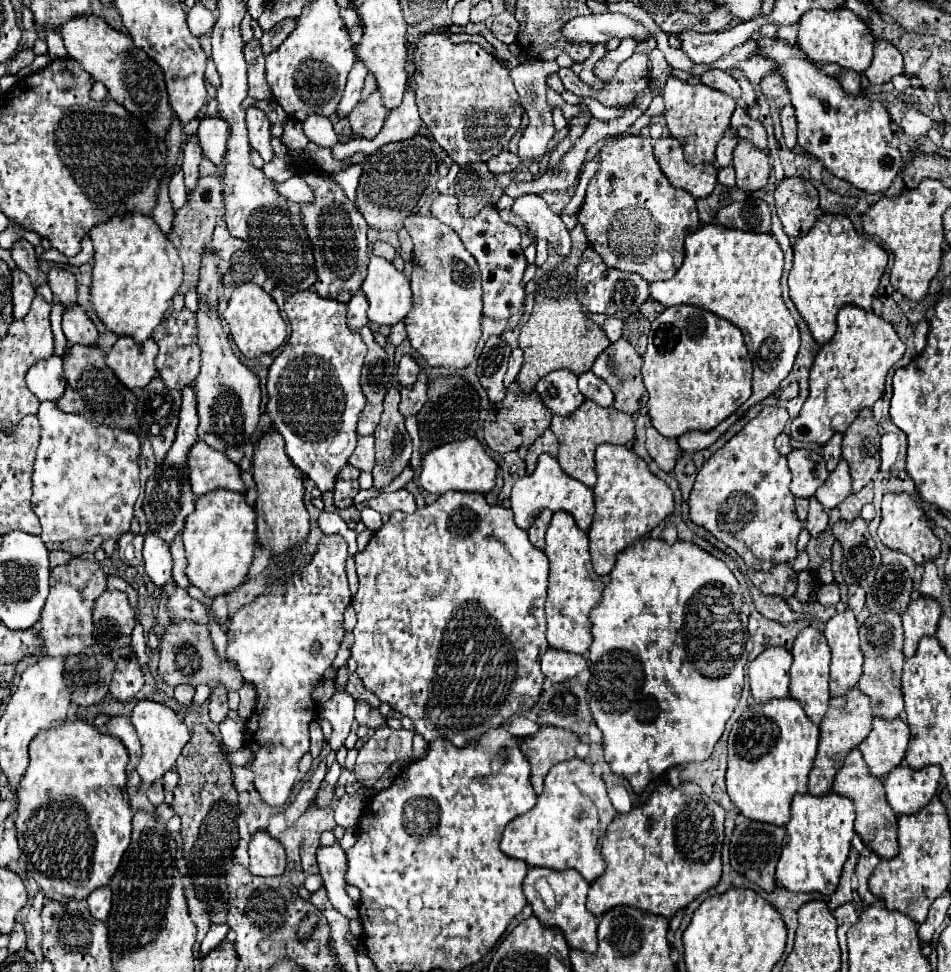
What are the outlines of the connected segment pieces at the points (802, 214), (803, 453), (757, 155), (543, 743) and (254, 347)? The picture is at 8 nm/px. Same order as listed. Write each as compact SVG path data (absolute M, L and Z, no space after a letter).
M800 177L782 179L774 191L774 199L786 235L802 237L816 223L818 191L810 181Z
M794 449L786 455L786 459L794 477L790 491L796 497L812 497L816 489L828 479L824 459L812 449Z
M740 139L734 149L732 165L736 169L736 187L746 193L762 189L772 171L770 155L762 149L754 149L754 145L744 139Z
M542 725L536 735L522 739L520 749L530 761L530 767L532 767L530 781L538 795L542 793L546 771L560 761L572 759L578 741L580 739L576 737L576 733L554 725Z
M244 283L232 291L230 303L222 313L222 319L228 323L230 335L240 349L240 353L248 359L260 357L264 353L272 353L286 341L286 323L280 317L280 309L270 293L266 293L256 283Z

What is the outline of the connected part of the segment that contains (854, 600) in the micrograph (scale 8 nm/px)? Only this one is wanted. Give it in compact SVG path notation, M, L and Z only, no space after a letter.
M850 585L848 589L848 607L854 611L854 615L858 615L864 607L866 601L866 591L860 585Z

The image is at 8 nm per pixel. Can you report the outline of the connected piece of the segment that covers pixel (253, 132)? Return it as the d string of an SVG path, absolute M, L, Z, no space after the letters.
M248 107L246 109L246 129L248 129L248 137L250 137L250 145L260 153L260 157L268 163L274 153L270 147L270 121L266 117L266 113L258 107Z

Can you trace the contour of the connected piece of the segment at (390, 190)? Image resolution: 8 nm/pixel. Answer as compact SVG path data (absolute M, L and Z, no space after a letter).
M416 135L408 141L388 143L376 153L368 155L364 161L364 173L358 185L356 207L364 215L366 223L374 229L398 231L404 225L404 219L416 207L420 195L430 185L436 175L438 159L430 149L430 141L424 135Z

